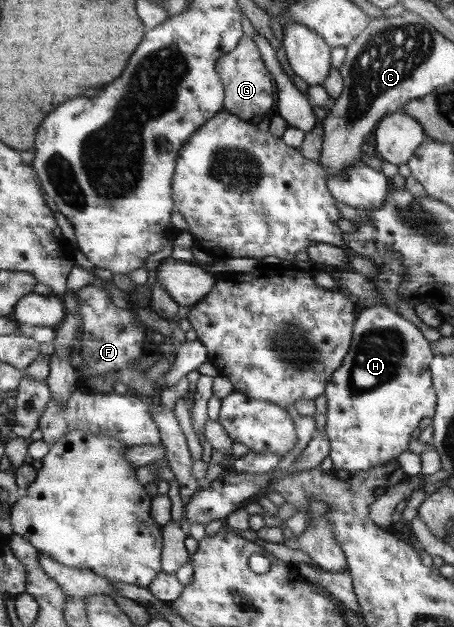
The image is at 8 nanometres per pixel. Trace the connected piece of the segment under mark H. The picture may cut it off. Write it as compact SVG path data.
M372 304L372 306L362 307L362 312L358 314L358 318L353 326L351 348L342 361L340 368L330 377L324 392L327 402L325 432L326 437L328 437L328 443L330 443L328 458L332 461L330 469L332 472L349 477L352 474L363 472L363 470L380 467L390 461L396 461L398 455L406 452L406 447L408 447L410 443L410 434L412 434L412 430L418 426L418 422L423 418L433 418L437 406L436 390L433 384L430 384L431 371L429 370L429 364L430 358L433 358L433 354L430 351L428 340L424 339L420 332L412 323L400 317L396 311L390 310L390 308L382 304Z

